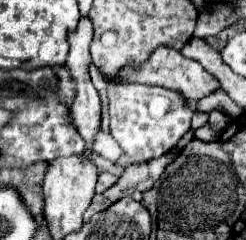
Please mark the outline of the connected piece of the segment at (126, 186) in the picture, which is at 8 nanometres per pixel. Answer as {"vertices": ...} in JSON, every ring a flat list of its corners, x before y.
{"vertices":[[178,149,170,151,168,155,162,155,160,159,152,159,148,163,140,163,140,165,130,165,110,189,106,189,104,193,92,197,92,203,90,203,90,207,84,213,84,221,88,221,94,213,100,213,100,211,108,209,118,199,122,199,126,195,132,195,134,191,148,191,148,189,152,189,154,181,162,175,164,167,170,161,174,161,176,157,178,157]]}

